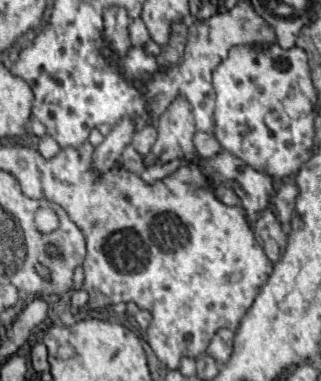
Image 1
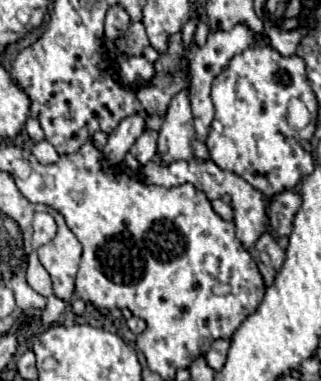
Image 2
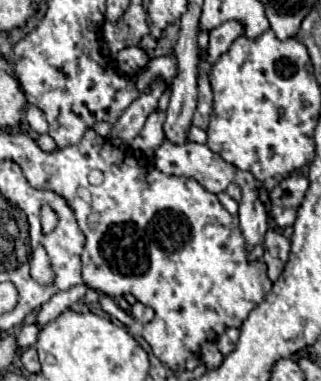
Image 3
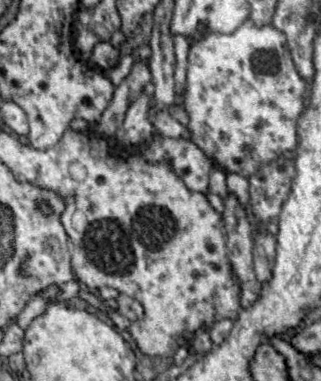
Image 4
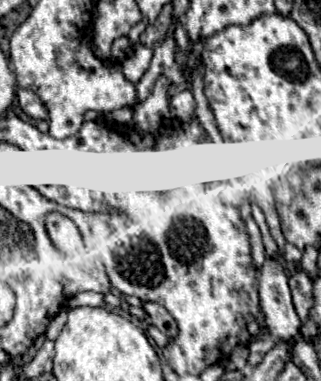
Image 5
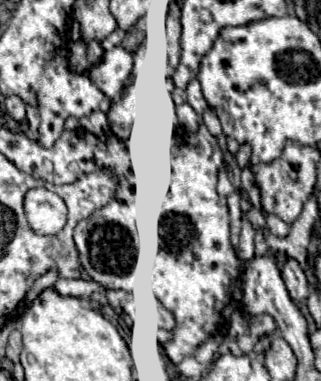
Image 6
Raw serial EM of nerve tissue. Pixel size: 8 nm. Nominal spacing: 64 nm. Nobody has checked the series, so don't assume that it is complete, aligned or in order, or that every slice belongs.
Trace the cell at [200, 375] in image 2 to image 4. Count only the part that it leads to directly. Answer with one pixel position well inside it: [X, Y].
[202, 342]

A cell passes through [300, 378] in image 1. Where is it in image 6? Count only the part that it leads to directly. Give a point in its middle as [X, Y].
[279, 360]

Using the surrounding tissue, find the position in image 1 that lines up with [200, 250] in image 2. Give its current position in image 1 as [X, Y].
[204, 239]

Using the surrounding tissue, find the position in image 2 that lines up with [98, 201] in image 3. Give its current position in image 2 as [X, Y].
[94, 209]

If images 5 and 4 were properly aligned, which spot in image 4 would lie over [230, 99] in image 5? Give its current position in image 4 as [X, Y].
[212, 108]

